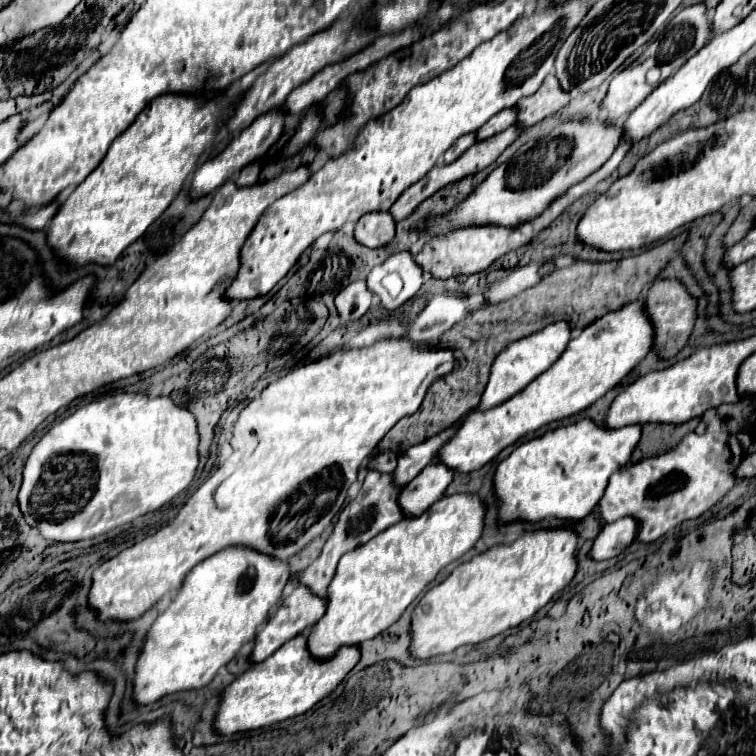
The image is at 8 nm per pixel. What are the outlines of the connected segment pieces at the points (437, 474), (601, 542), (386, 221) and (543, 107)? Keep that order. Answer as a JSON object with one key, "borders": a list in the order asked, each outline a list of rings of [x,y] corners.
{"borders":[[[[440,464],[426,466],[408,486],[400,490],[400,508],[404,510],[404,518],[414,518],[432,506],[432,502],[440,500],[446,486],[452,482],[452,476],[452,470]]],[[[620,518],[612,524],[606,524],[596,536],[588,556],[592,560],[608,560],[624,552],[624,548],[636,538],[636,522],[632,518]]],[[[372,212],[372,214],[364,214],[364,218],[360,218],[356,222],[356,240],[368,248],[380,248],[386,246],[388,242],[392,242],[396,234],[396,222],[388,212]]],[[[550,74],[548,78],[544,78],[540,90],[536,90],[536,94],[522,98],[516,104],[518,116],[516,116],[516,126],[520,130],[526,130],[534,124],[538,124],[540,120],[544,120],[546,116],[556,114],[560,108],[564,108],[570,100],[570,94],[560,90],[560,84],[556,82],[556,76]]]]}

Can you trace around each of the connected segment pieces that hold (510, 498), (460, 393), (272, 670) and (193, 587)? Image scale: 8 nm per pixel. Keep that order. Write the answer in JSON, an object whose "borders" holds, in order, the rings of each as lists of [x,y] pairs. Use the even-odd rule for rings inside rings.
{"borders":[[[[580,420],[520,444],[494,472],[492,490],[498,498],[498,524],[540,522],[546,518],[582,520],[602,498],[610,474],[630,460],[638,440],[640,426],[606,430],[592,420]]],[[[680,234],[676,238],[666,240],[660,246],[654,246],[654,248],[638,254],[638,256],[622,258],[618,262],[604,262],[604,266],[602,266],[602,262],[574,262],[566,268],[554,268],[554,272],[544,276],[536,286],[512,296],[510,300],[470,312],[464,320],[454,324],[440,338],[428,342],[430,348],[458,350],[460,356],[466,358],[464,368],[460,364],[448,376],[436,380],[430,386],[426,402],[420,406],[420,410],[412,416],[404,416],[382,438],[380,448],[402,454],[410,446],[436,436],[440,430],[454,426],[468,412],[476,410],[476,406],[480,404],[480,394],[484,392],[484,386],[488,382],[492,358],[506,344],[540,330],[542,326],[546,326],[550,320],[556,320],[556,318],[566,320],[572,326],[572,330],[586,328],[590,322],[602,318],[604,314],[608,314],[612,310],[620,310],[622,306],[640,300],[642,290],[646,290],[656,280],[658,272],[664,268],[670,254],[678,252],[680,246],[684,244],[684,240],[686,240],[686,234]],[[452,374],[456,374],[458,380],[452,380]]],[[[296,636],[264,662],[250,666],[244,674],[236,676],[232,684],[220,690],[220,704],[212,720],[214,732],[230,736],[236,732],[258,730],[300,714],[306,714],[314,704],[326,698],[344,676],[356,666],[360,658],[358,646],[344,646],[326,662],[316,662],[306,648],[306,636]]],[[[228,548],[194,566],[188,572],[188,578],[184,578],[184,584],[176,598],[146,632],[146,640],[140,648],[140,656],[134,670],[136,674],[132,680],[134,702],[138,706],[148,706],[168,694],[200,690],[208,686],[216,672],[222,666],[226,666],[244,644],[254,640],[256,628],[268,620],[270,612],[278,608],[286,582],[288,582],[286,562],[278,562],[266,554],[256,554],[256,550],[250,548],[244,550]]]]}

